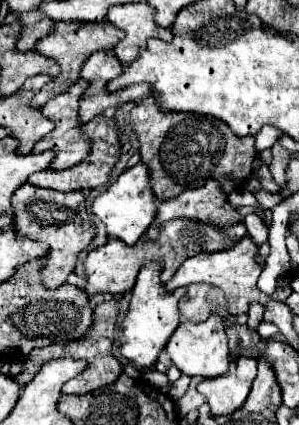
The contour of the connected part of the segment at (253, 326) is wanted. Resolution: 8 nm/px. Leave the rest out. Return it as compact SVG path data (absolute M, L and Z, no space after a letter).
M252 303L250 305L249 311L248 311L248 322L247 326L251 330L257 330L259 324L263 320L263 313L264 313L264 308L258 303Z

